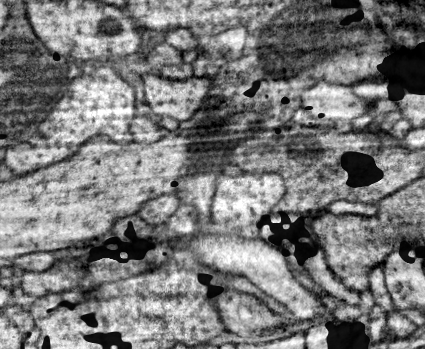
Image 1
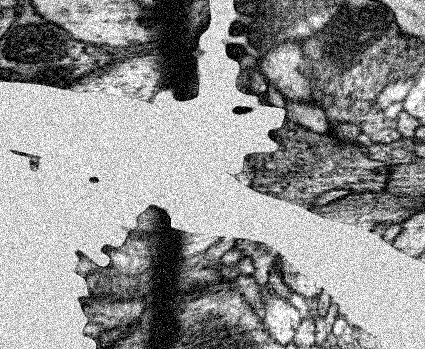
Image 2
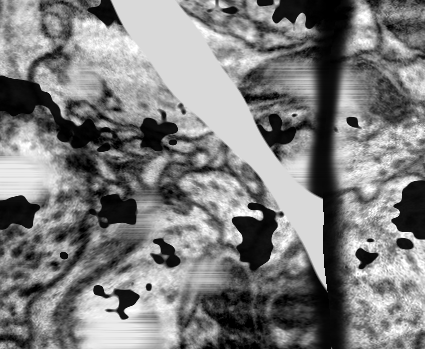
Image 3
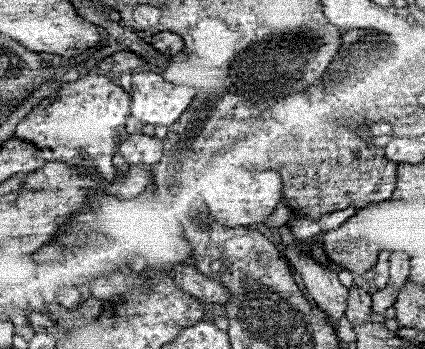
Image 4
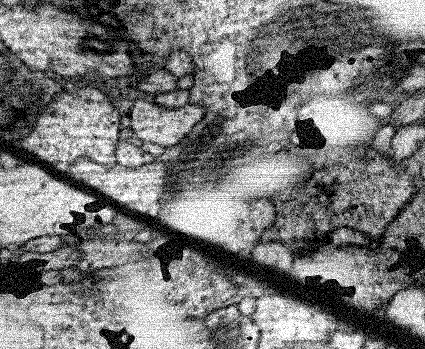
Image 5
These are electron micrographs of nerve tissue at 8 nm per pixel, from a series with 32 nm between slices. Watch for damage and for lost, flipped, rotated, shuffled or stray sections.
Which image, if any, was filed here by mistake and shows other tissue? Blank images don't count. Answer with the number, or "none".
3

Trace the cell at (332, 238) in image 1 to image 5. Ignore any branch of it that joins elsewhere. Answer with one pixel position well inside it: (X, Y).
(357, 280)

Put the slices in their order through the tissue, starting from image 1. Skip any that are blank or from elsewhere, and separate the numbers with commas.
1, 5, 2, 4

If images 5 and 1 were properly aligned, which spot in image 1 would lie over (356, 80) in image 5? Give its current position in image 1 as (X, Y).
(357, 73)

